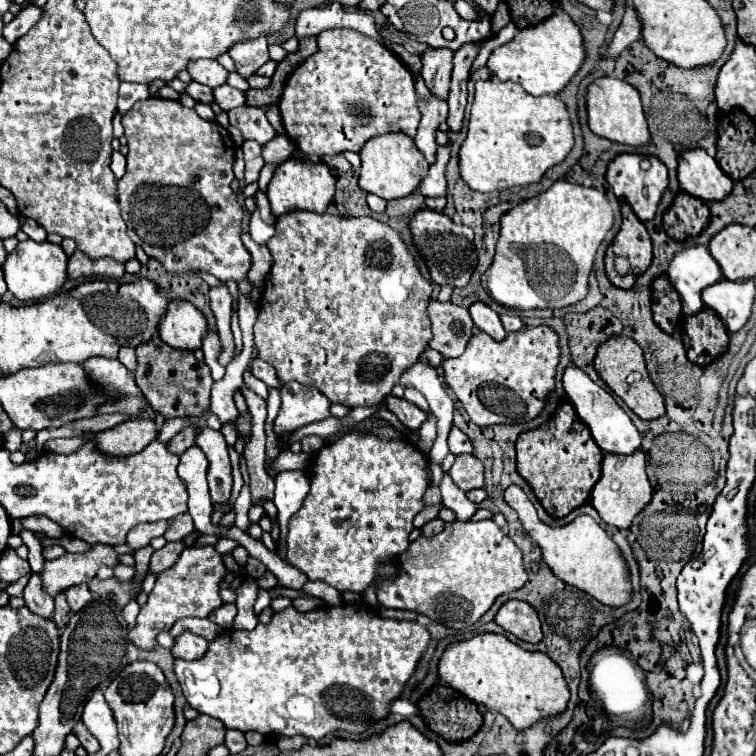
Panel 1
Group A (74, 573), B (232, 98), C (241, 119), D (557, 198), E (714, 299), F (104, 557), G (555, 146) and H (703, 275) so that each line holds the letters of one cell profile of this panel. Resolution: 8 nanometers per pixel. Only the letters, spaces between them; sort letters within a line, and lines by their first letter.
A F
B
C
D
E
G
H

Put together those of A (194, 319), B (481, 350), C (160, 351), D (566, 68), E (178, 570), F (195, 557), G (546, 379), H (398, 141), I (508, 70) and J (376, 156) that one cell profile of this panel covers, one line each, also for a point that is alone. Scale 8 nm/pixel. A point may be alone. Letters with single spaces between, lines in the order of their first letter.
A
B G
C
D I
E F
H J

